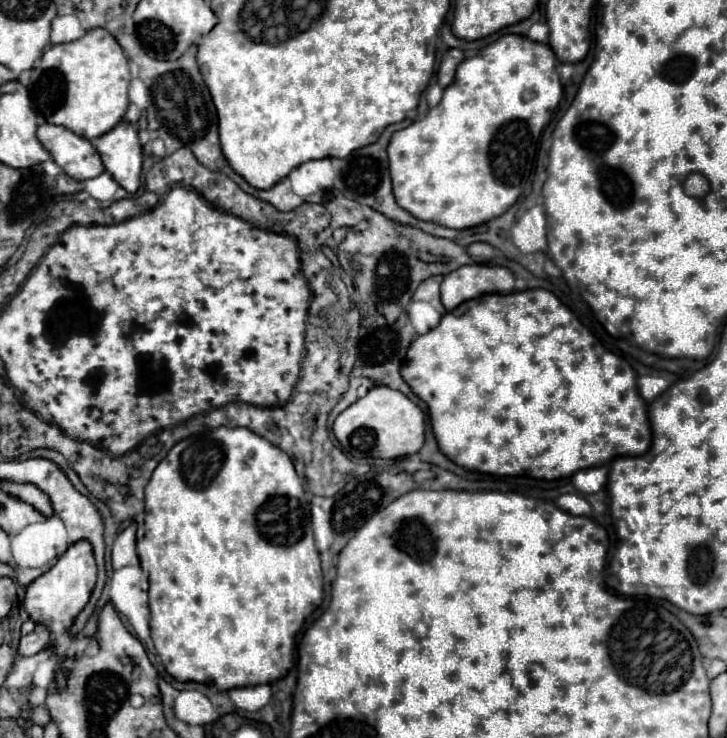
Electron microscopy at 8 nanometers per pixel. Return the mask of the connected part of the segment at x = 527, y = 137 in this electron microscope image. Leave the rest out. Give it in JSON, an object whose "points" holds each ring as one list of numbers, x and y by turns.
{"points":[[507,33,507,35,499,37,497,41,493,41,491,45,487,45,485,49,481,49,475,57,465,59,457,67,455,81,445,89,441,103,437,107,429,109,429,113,423,119,411,123,407,129,395,131,393,137,391,137,391,143,387,147,387,153,389,153,389,173,391,173,391,179,393,179,393,193,395,193,397,203,405,211,413,213,413,217,417,217,417,219,437,221,439,225,453,227,453,229,475,227,479,223,487,223,489,219,503,215,517,201,517,197,523,191,523,183,527,181,527,177,529,177,529,173,533,169,539,135,541,135,543,127,549,123,551,111,559,105,561,95,563,95,563,89,561,89,561,81,559,81,559,73,557,73,557,57,555,57,553,49,547,43,539,43,539,41,531,41,529,37,523,37,523,35]]}

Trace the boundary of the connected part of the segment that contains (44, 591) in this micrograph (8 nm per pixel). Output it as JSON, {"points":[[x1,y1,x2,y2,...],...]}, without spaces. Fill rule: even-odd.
{"points":[[77,541,75,545,71,545,61,557,59,561,41,577,37,577,25,593,25,601,23,607,29,615,29,619,37,625,45,625,51,633,51,641,47,643,47,649,51,649,51,661,53,663,63,663,63,655,59,655,59,651,55,649,57,643,61,641,63,635,69,633,71,625,75,623,77,615,83,611,83,607,89,603,91,591,95,587,97,581,97,565,93,559,93,551,91,545,87,541]]}

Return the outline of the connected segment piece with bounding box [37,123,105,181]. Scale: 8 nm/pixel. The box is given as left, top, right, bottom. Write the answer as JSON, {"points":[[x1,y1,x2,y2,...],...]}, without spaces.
{"points":[[43,123,37,129,37,139,53,155,53,161,71,177,85,181,101,175,105,171,97,149,73,131]]}

